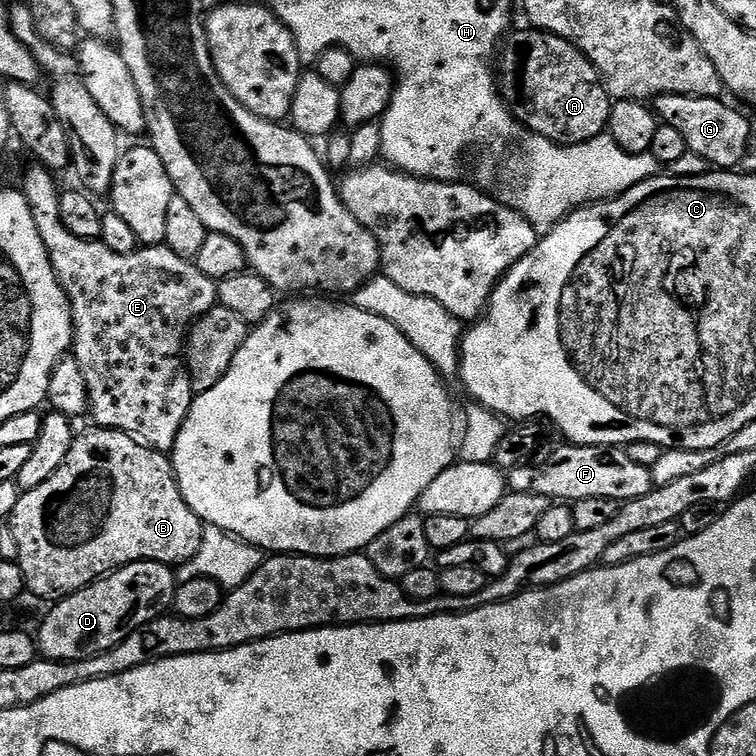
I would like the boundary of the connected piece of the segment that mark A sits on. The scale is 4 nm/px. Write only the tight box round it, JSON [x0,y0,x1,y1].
[494,26,613,144]

